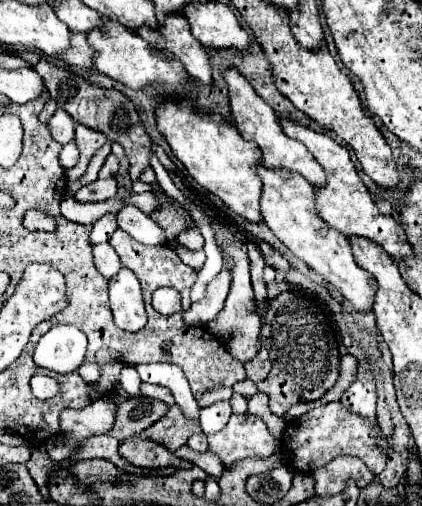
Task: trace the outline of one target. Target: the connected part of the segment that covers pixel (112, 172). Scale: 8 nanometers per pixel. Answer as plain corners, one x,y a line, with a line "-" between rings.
111,153
107,157
104,165
102,166
98,174
98,178
107,179
111,177
116,177
118,169
119,169
119,160
113,153

